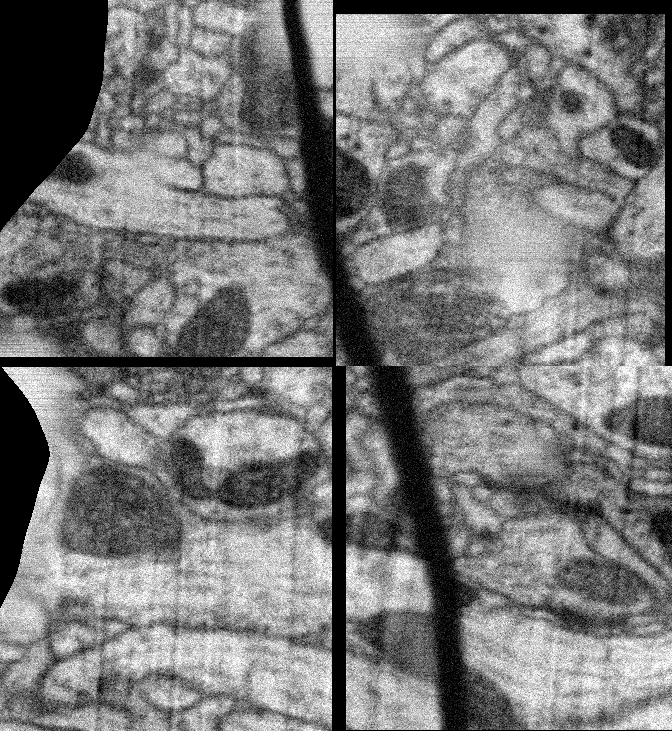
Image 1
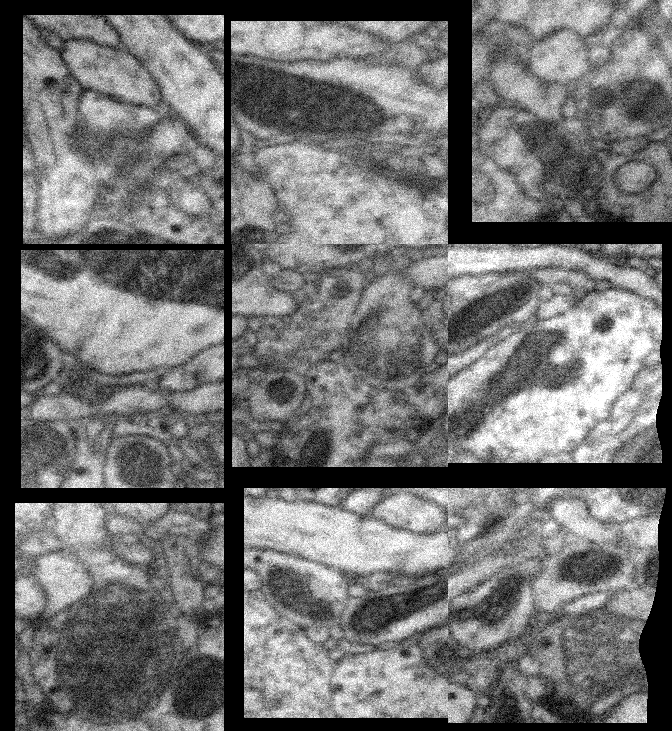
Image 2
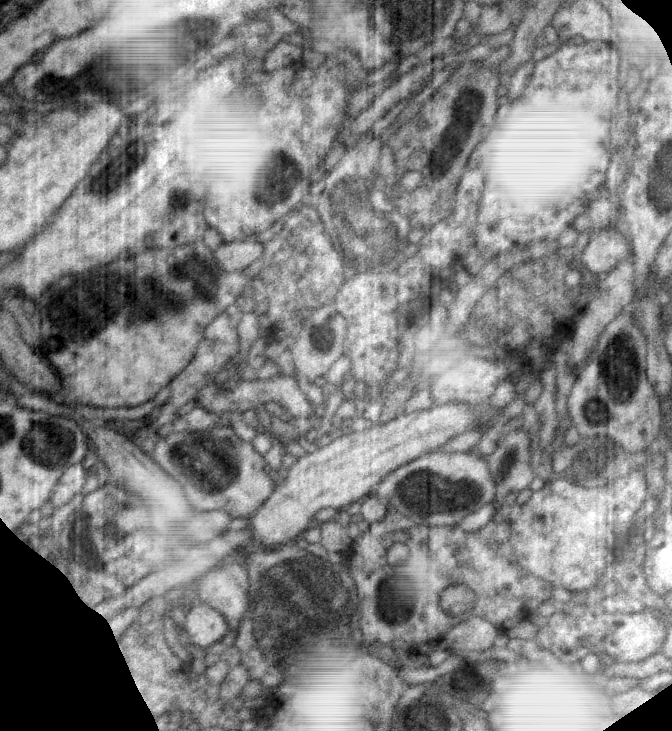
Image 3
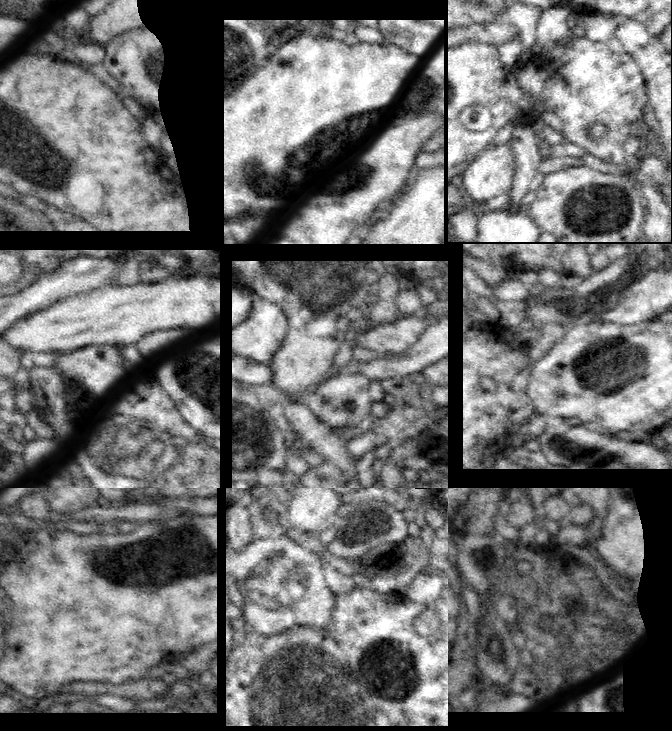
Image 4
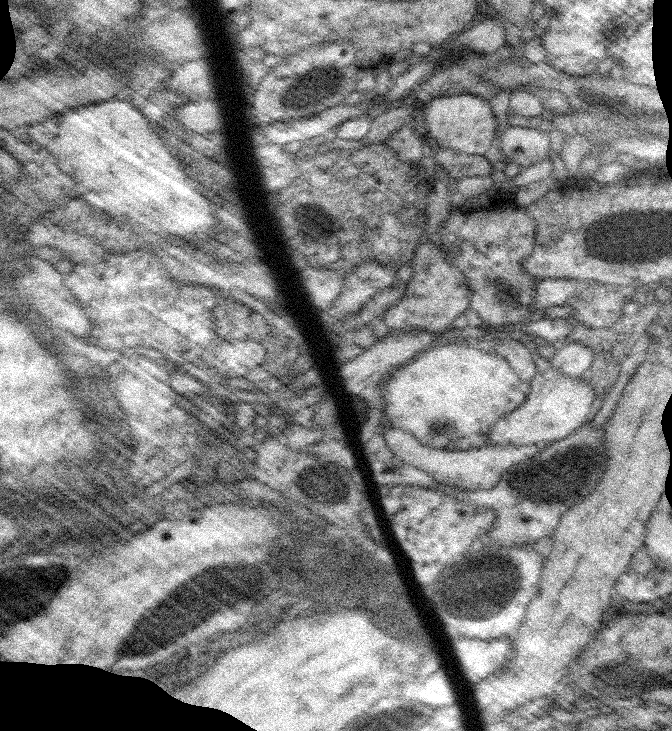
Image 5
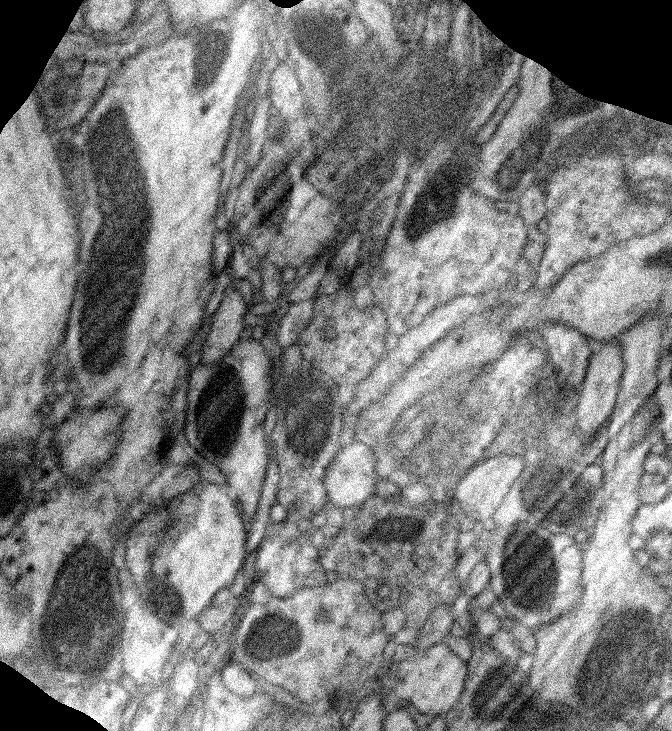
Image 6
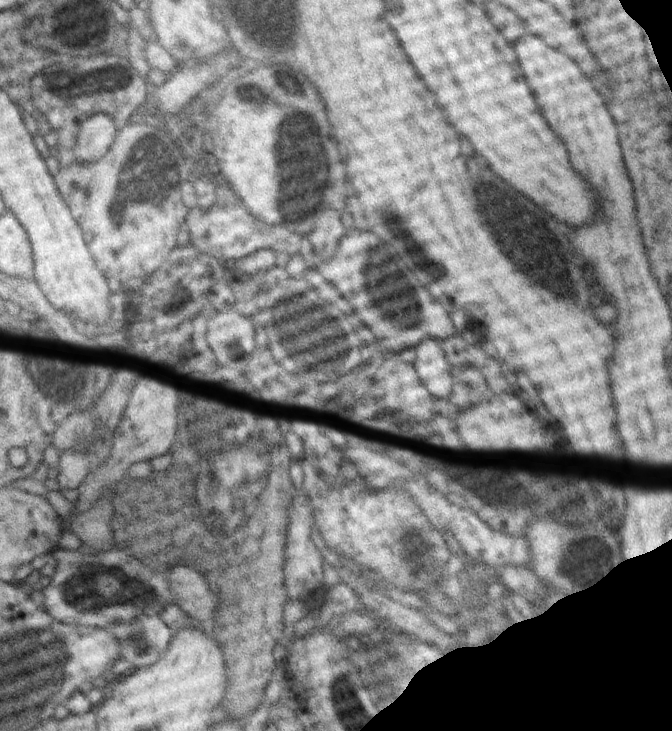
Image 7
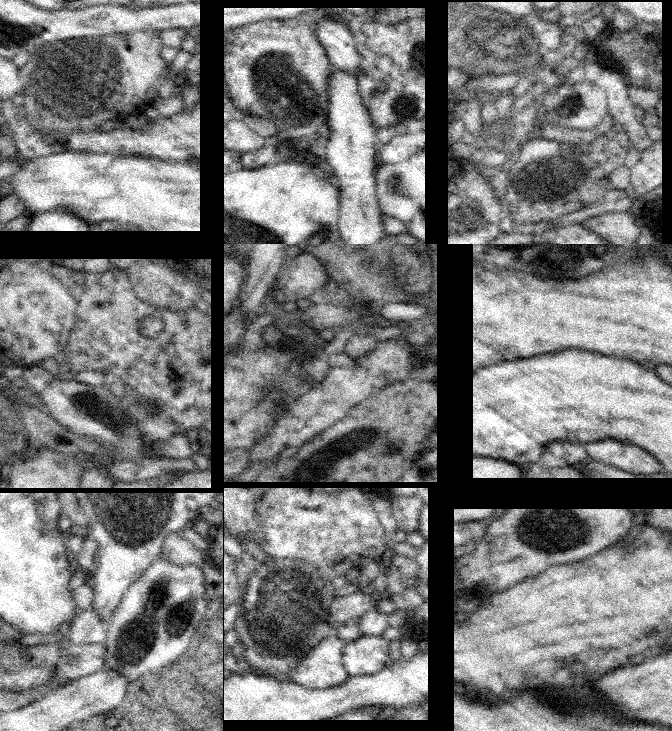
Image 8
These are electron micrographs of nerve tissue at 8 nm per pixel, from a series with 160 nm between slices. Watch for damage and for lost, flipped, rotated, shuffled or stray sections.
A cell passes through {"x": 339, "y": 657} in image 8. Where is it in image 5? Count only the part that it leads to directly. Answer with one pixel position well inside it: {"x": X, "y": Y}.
{"x": 465, "y": 123}

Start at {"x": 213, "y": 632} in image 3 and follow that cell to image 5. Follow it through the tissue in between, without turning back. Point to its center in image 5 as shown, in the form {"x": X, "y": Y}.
{"x": 525, "y": 146}

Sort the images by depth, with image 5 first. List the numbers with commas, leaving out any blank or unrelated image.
5, 6, 1, 7, 8, 3, 2, 4

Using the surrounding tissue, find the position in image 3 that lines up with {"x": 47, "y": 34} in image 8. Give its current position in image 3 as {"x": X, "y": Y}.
{"x": 457, "y": 33}

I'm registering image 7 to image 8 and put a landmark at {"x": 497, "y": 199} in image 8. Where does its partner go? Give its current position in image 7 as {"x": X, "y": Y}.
{"x": 358, "y": 375}

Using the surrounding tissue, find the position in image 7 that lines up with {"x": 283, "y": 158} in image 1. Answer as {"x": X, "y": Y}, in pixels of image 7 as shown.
{"x": 9, "y": 300}

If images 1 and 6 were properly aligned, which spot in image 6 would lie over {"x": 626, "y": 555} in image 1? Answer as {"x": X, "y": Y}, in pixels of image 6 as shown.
{"x": 311, "y": 148}

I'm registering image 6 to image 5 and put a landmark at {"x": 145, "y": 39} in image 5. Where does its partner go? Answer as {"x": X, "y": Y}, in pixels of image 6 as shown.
{"x": 655, "y": 372}

